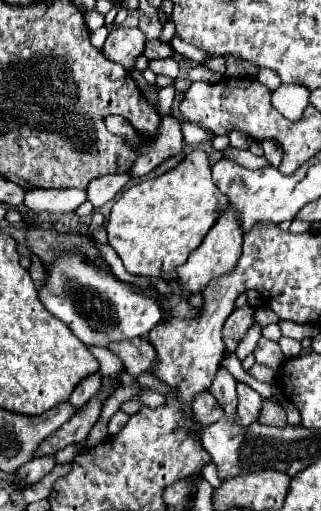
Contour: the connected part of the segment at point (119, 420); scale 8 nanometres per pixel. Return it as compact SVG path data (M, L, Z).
M121 410L115 412L113 418L111 418L111 422L109 422L109 434L117 434L117 432L127 424L127 420L129 420L127 414L123 414Z

